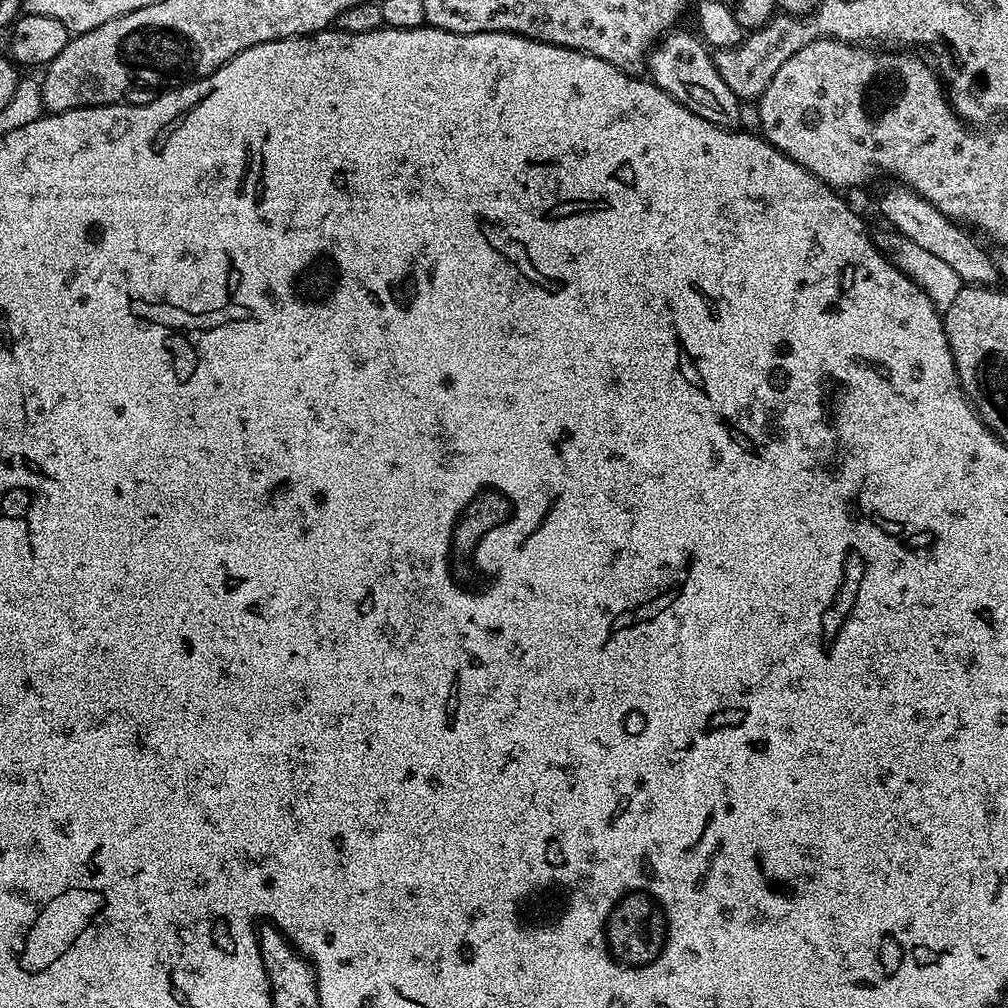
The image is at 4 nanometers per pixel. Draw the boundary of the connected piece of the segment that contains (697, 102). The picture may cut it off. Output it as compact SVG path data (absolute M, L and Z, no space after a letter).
M673 30L660 37L658 43L646 57L647 75L652 83L658 85L670 98L674 98L708 122L720 127L732 128L740 116L741 101L714 66L712 52L695 34Z

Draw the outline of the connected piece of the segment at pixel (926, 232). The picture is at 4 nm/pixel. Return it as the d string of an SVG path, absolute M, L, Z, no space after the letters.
M896 182L891 186L893 188L886 189L884 197L880 200L880 212L892 223L889 225L895 231L910 238L910 242L922 246L922 250L936 255L940 261L947 262L965 285L992 286L1000 280L1000 269L996 267L993 255L989 255L980 246L975 240L977 237L967 227L942 214L933 204L926 202L918 193L904 187L903 184Z

